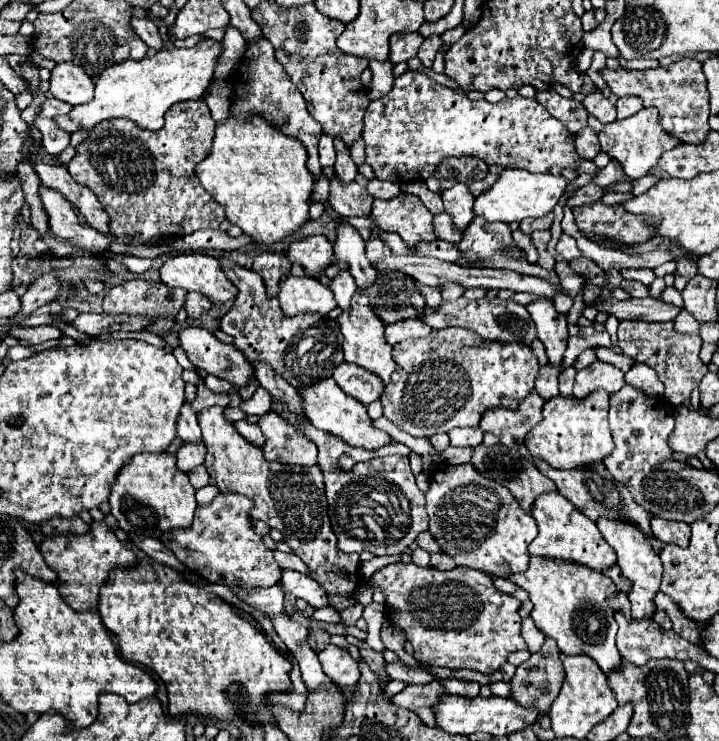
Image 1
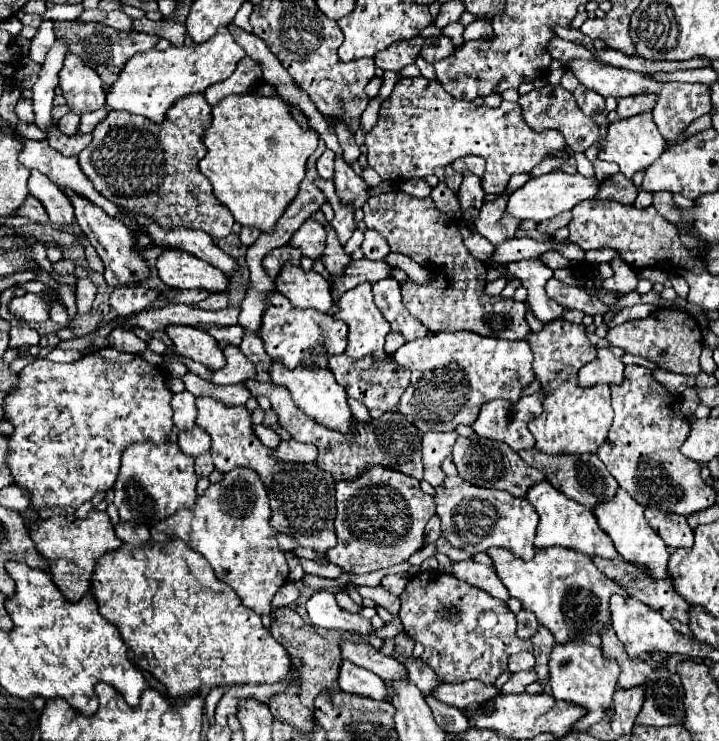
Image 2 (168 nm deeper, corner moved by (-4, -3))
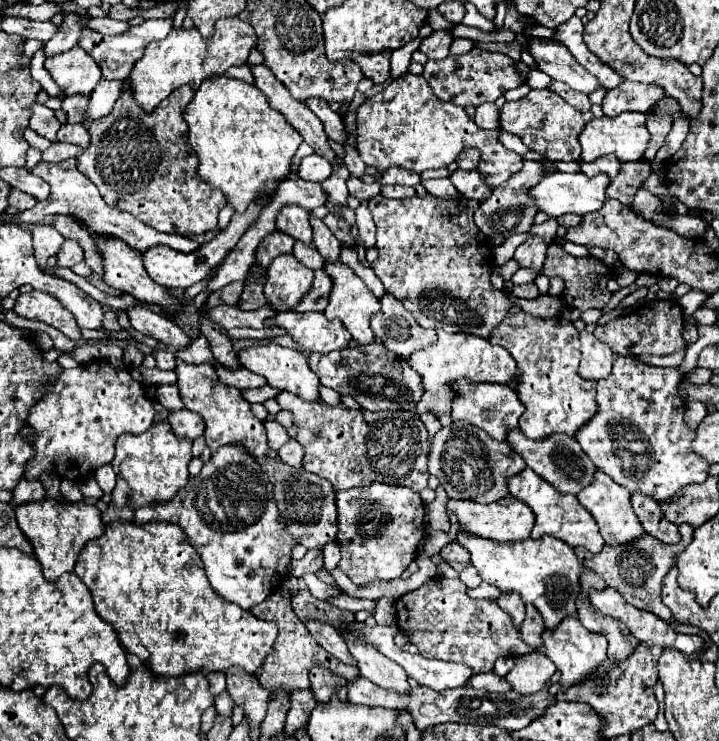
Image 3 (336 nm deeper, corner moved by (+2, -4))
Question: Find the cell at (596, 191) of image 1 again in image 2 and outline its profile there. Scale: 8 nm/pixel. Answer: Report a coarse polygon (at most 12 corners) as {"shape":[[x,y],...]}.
{"shape":[[619,172],[601,182],[597,200],[633,204],[639,190]]}

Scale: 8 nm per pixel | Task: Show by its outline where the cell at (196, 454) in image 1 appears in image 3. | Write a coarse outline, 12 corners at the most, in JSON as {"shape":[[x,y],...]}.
{"shape":[[187,409],[169,413],[177,439],[195,441],[205,433],[203,419]]}

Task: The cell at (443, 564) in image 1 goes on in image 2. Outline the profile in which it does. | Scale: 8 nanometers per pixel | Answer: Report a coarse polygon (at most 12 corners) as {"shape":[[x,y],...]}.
{"shape":[[473,560],[453,564],[453,574],[493,598],[509,592],[491,566]]}

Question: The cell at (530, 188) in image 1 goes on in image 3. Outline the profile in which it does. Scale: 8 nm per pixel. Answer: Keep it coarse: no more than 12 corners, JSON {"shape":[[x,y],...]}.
{"shape":[[553,173],[527,191],[549,217],[587,215],[605,201],[607,175]]}

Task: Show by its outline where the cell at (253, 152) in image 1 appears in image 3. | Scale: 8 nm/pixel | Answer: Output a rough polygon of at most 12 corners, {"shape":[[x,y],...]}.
{"shape":[[225,75],[185,121],[197,175],[237,213],[287,179],[303,135]]}

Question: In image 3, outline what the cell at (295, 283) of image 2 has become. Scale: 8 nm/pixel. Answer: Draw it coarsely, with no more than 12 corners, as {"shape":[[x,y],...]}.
{"shape":[[293,255],[267,269],[265,297],[275,311],[309,293],[313,271]]}

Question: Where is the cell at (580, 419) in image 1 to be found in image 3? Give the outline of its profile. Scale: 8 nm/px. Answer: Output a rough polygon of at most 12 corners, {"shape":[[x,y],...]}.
{"shape":[[507,315],[493,345],[517,361],[519,429],[575,433],[597,411],[573,323]]}

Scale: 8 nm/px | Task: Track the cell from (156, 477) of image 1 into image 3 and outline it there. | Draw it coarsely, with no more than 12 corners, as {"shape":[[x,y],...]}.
{"shape":[[167,421],[121,435],[115,507],[167,503],[189,483],[191,443]]}

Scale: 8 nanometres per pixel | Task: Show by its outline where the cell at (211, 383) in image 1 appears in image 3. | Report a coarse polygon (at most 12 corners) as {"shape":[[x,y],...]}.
{"shape":[[289,391],[303,467],[335,491],[427,487],[413,411],[307,403]]}

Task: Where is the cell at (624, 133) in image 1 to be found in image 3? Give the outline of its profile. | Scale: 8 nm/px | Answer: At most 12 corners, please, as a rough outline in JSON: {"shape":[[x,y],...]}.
{"shape":[[647,117],[593,119],[579,135],[581,159],[643,159]]}

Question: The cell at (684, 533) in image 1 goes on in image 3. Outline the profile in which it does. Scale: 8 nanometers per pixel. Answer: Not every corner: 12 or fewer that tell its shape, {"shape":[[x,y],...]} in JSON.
{"shape":[[641,493],[631,503],[649,535],[663,543],[681,541],[677,525],[659,503]]}

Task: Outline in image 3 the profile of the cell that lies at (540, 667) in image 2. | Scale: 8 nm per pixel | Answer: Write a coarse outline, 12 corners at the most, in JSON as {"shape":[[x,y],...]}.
{"shape":[[527,607],[521,639],[535,651],[543,647],[543,619],[535,607]]}

